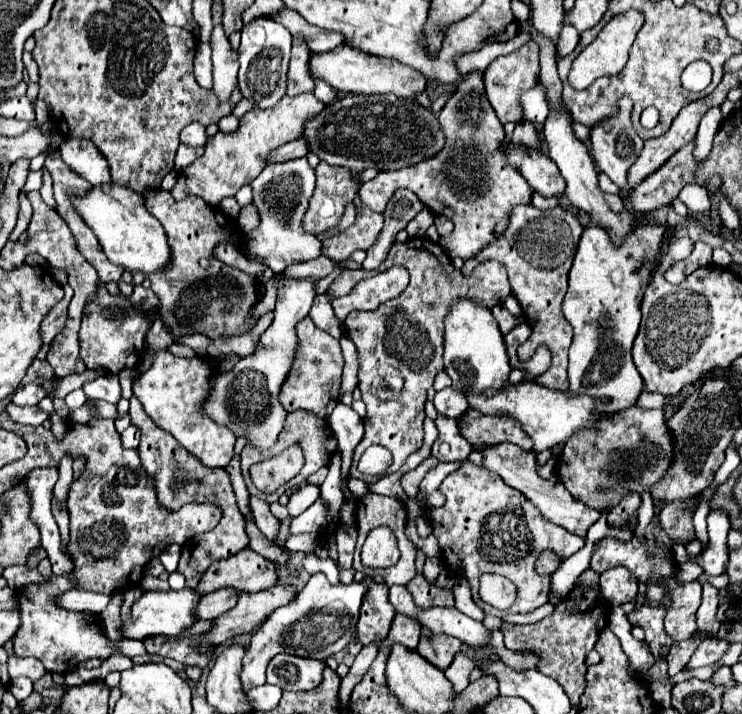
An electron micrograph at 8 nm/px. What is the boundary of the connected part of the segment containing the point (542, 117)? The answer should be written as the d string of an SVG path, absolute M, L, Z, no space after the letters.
M538 86L520 94L520 106L522 106L522 116L536 126L542 126L550 114L546 94Z

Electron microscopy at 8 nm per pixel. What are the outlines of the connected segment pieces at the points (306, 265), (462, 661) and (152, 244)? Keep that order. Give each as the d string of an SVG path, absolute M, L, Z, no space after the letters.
M318 256L310 262L302 262L302 264L294 264L288 270L284 270L286 278L324 278L328 276L338 264L332 264L330 260L326 260L326 256Z
M458 654L450 664L450 668L444 672L444 676L454 686L454 692L462 692L468 686L468 676L472 670L474 670L474 660L470 660L464 654Z
M112 182L92 186L82 196L70 196L70 202L80 214L80 218L92 228L106 256L114 264L124 266L130 272L140 270L144 274L150 274L164 268L170 262L170 246L166 240L166 232L160 226L160 222L154 220L154 216L150 216L150 212L146 210L142 194Z

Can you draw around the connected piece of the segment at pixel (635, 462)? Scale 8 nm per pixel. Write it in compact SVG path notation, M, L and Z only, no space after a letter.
M638 406L626 408L598 422L594 432L578 432L570 438L560 454L560 480L584 504L596 510L614 508L630 490L650 490L672 462L674 448L662 410L642 410Z

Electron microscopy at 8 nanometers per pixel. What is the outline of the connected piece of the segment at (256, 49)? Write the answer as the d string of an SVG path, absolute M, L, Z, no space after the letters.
M254 18L242 28L242 44L238 48L240 72L238 86L244 98L250 98L258 104L258 108L272 108L286 94L286 72L290 60L292 34L286 26L278 24L272 18Z

